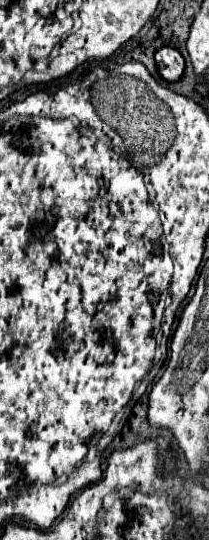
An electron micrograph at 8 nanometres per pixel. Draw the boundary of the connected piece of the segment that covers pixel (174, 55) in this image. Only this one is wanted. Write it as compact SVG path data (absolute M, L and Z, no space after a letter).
M162 46L156 50L156 66L166 82L176 82L184 72L184 58L176 48Z

